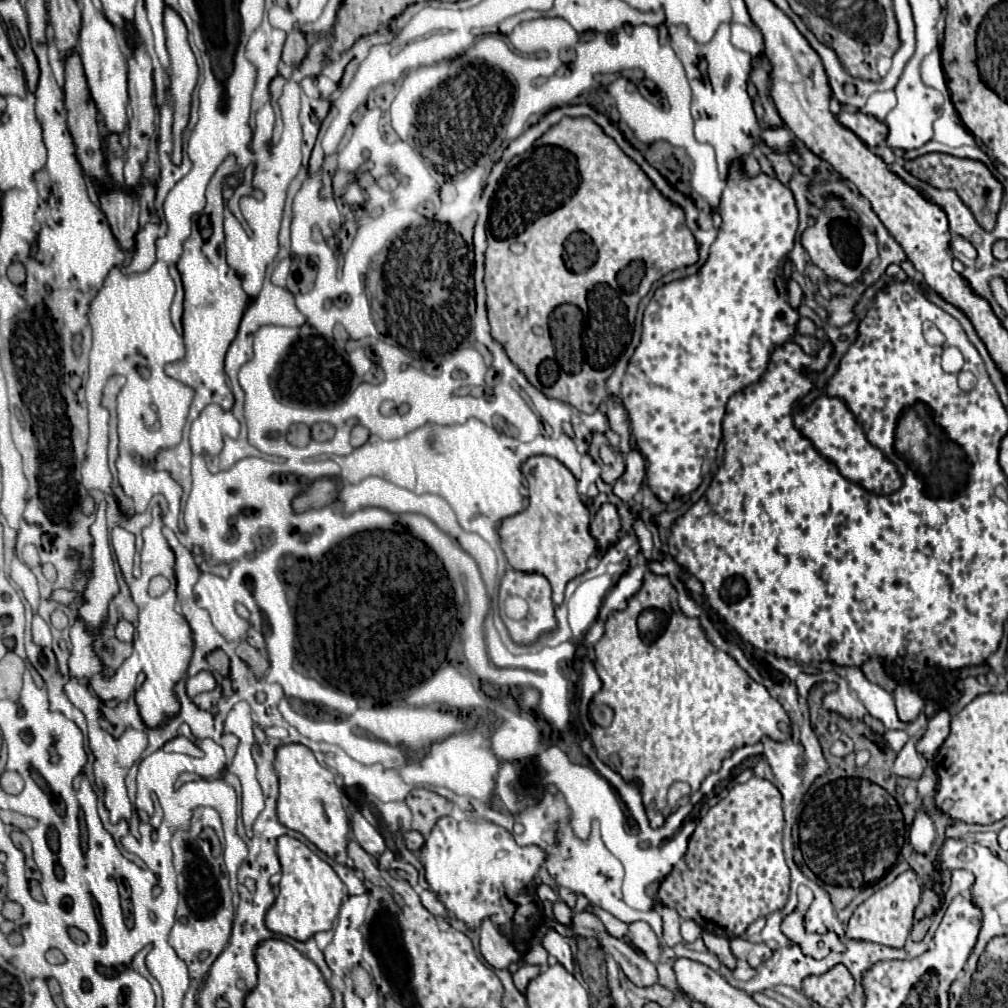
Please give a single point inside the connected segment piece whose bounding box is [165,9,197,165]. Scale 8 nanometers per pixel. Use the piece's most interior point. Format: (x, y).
(183, 73)

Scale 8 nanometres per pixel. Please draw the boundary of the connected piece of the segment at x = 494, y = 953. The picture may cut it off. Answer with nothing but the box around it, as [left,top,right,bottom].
[479,921,519,969]

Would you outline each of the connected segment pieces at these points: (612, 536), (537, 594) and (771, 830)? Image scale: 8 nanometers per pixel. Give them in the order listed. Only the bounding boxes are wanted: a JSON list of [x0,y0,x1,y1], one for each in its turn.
[[589,503,621,557],[499,569,557,645],[657,777,789,937]]

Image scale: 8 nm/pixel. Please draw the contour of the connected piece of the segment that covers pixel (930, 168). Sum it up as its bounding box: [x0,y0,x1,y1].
[905,153,1003,231]

